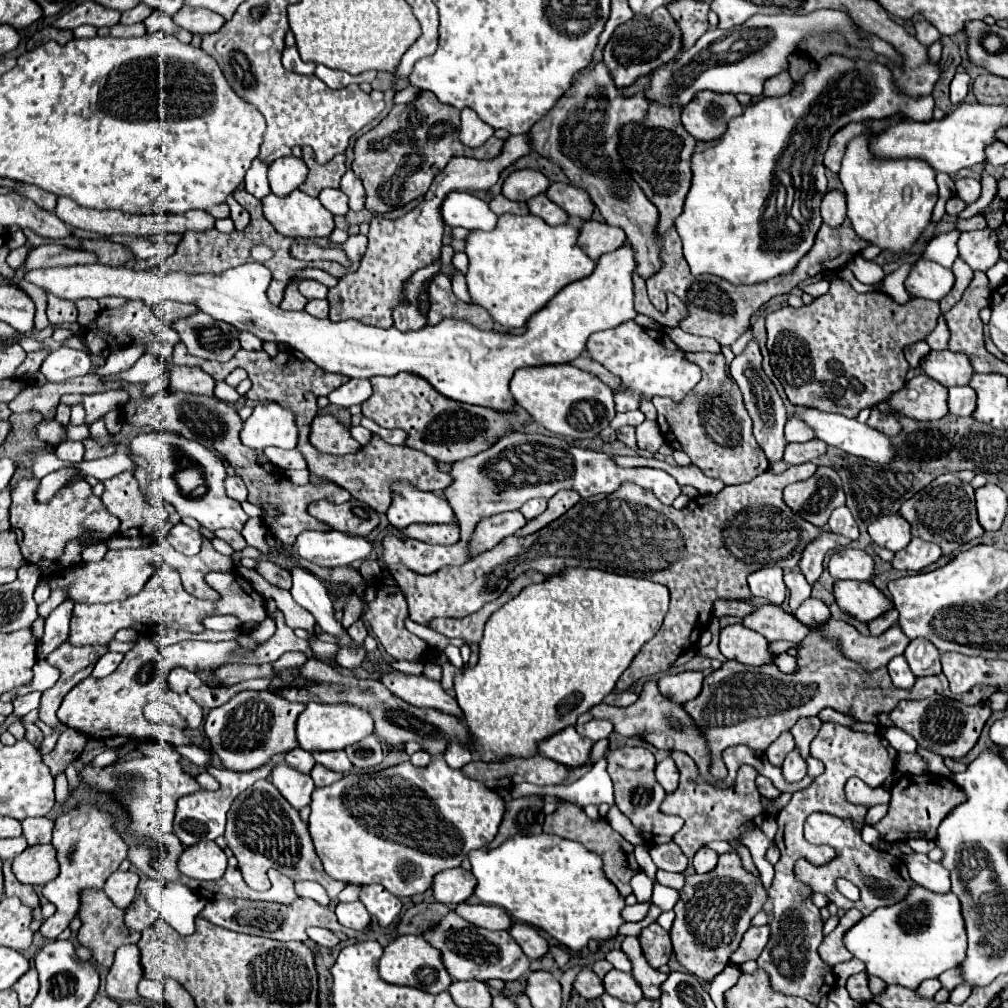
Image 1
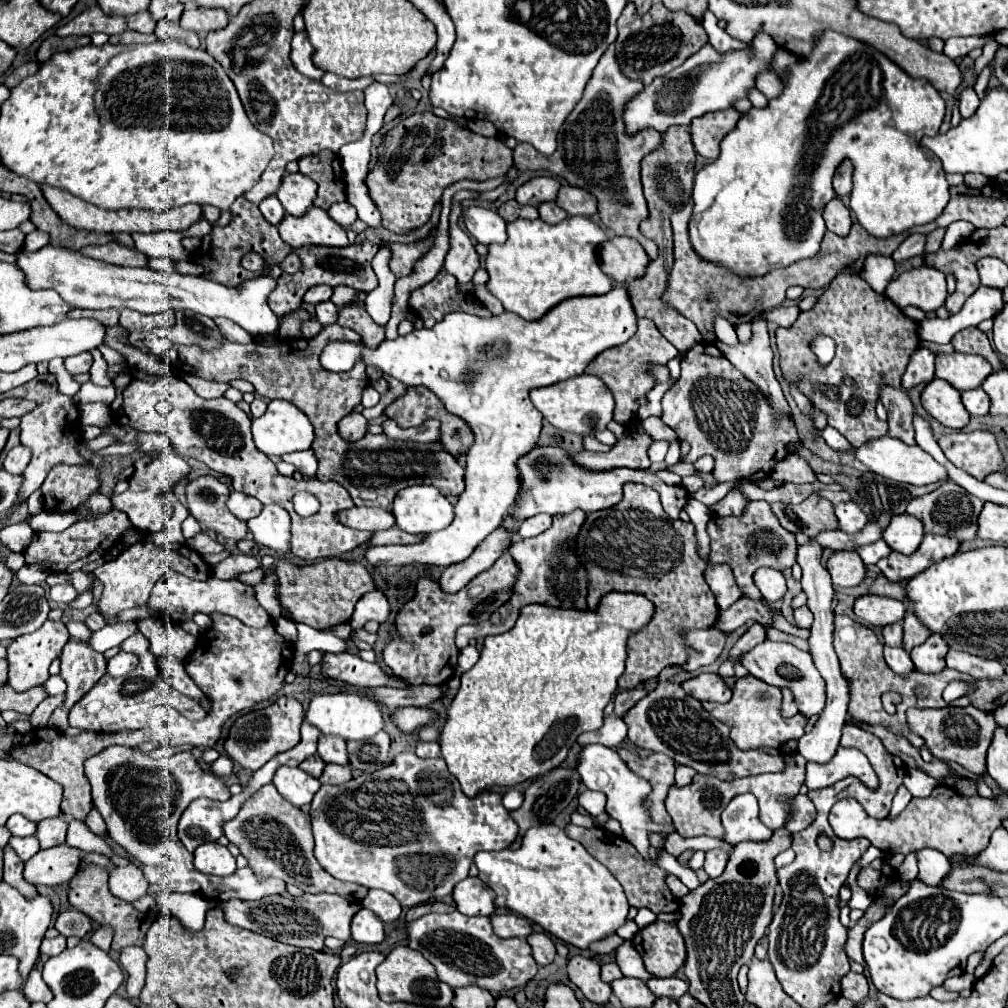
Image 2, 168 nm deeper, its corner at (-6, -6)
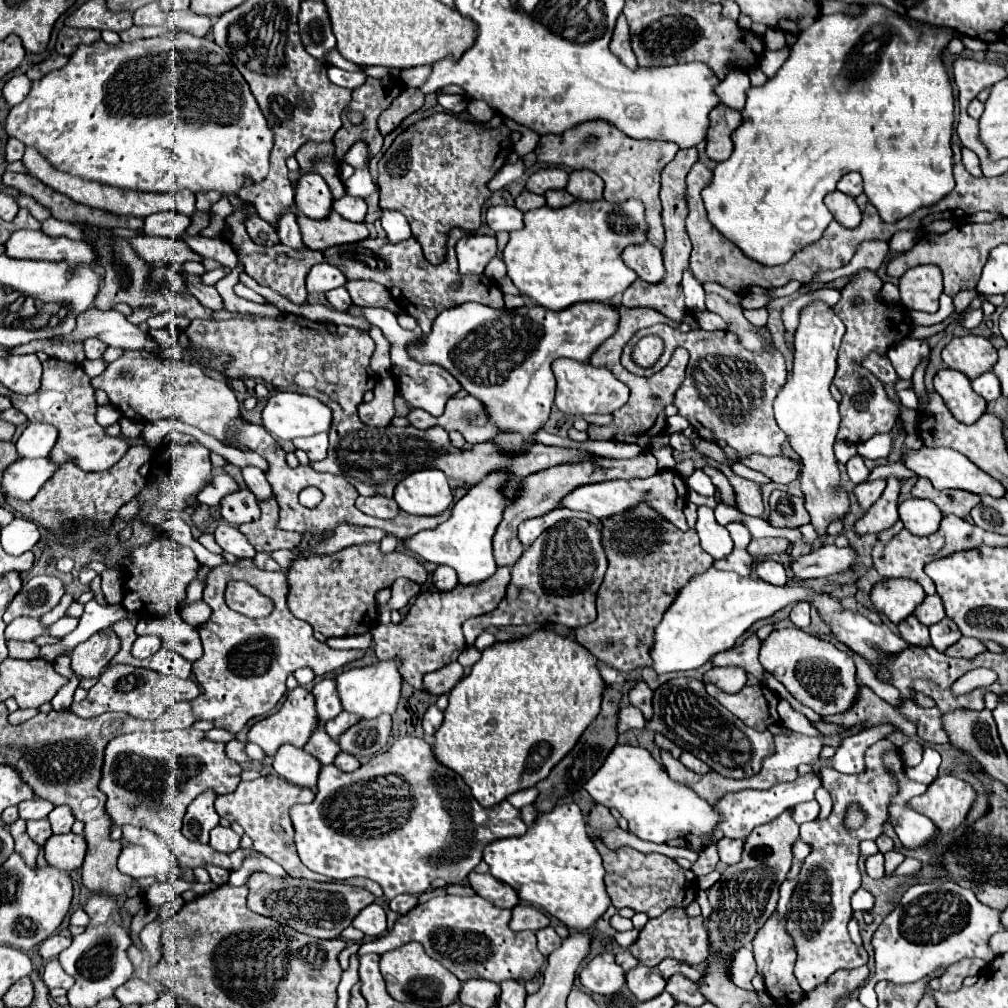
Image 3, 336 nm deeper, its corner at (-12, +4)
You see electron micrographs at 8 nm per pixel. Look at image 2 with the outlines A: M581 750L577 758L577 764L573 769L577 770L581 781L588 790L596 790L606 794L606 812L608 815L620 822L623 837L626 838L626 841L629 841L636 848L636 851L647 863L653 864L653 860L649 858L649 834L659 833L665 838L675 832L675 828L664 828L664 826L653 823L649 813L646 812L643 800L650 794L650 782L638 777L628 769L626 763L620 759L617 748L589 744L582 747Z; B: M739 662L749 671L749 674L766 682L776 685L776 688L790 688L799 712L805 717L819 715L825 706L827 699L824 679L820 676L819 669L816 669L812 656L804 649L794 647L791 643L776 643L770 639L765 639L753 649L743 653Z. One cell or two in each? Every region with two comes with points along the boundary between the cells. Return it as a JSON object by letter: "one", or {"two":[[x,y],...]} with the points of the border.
{"A":"one","B":"one"}

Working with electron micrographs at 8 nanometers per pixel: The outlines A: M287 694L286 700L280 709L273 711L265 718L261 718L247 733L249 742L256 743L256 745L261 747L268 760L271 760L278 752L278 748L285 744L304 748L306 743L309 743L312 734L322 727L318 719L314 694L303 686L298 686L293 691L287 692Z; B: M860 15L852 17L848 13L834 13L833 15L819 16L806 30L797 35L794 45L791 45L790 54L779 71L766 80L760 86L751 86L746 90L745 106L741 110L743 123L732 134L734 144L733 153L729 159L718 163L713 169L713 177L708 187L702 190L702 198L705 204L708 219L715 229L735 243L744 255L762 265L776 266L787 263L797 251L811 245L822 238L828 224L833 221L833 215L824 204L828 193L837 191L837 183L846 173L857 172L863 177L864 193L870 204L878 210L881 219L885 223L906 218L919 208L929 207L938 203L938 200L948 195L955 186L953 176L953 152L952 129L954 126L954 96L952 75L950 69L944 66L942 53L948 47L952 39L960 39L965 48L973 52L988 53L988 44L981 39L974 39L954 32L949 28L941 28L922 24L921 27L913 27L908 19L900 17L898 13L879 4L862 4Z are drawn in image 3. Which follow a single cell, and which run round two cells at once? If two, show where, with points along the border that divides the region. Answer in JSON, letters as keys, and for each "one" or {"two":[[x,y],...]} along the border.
{"A":"one","B":"one"}

